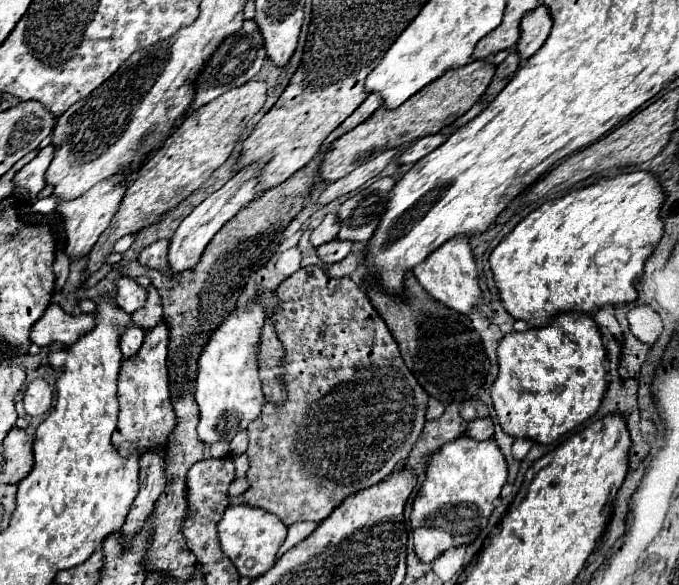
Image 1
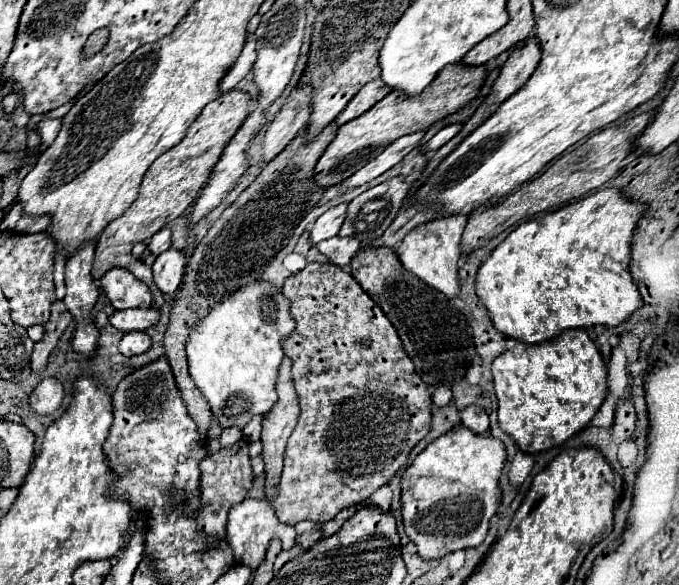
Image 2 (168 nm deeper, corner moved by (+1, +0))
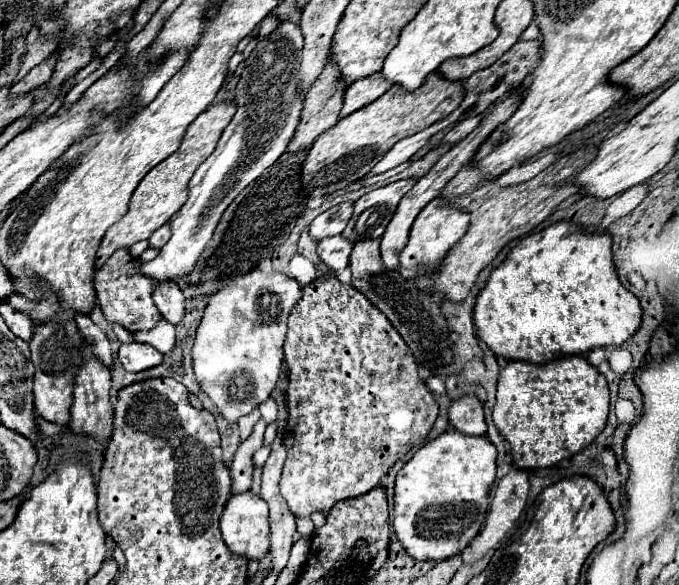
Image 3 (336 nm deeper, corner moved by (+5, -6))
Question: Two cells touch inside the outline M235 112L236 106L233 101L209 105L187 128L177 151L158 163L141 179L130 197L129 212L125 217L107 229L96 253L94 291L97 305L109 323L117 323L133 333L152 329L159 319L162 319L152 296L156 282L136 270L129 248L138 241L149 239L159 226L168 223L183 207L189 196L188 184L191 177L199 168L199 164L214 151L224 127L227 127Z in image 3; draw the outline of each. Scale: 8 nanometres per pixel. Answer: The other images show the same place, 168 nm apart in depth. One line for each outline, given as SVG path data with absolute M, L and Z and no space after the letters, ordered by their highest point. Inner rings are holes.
M233 101L212 104L195 119L195 122L191 123L177 151L158 163L141 179L130 197L129 212L107 229L96 253L94 269L98 270L103 266L115 250L129 250L134 243L149 239L159 226L168 223L178 213L189 196L188 184L191 177L199 168L199 164L203 163L203 160L214 151L224 127L227 127L232 116L235 116L235 112L236 106Z
M115 250L107 262L94 274L96 302L105 319L111 324L121 325L131 333L152 329L159 322L159 319L162 319L160 311L153 301L152 292L155 285L155 280L136 270L129 250Z

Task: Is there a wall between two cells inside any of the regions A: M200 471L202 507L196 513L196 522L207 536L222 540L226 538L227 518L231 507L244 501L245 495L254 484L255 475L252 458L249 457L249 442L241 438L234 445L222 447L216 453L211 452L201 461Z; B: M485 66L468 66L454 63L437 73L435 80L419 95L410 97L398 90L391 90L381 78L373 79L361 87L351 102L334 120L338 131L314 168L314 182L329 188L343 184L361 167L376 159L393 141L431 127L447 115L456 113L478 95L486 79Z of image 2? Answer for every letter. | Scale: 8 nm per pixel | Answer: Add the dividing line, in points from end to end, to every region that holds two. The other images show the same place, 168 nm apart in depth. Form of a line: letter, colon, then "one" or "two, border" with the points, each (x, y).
A: one
B: two, border (392, 90), (367, 110), (338, 127)

